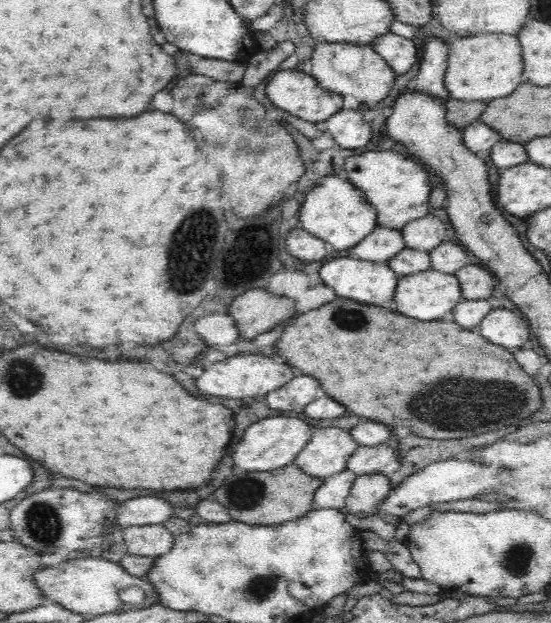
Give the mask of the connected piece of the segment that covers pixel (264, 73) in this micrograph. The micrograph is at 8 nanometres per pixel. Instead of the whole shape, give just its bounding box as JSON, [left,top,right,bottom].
[243,40,295,89]

